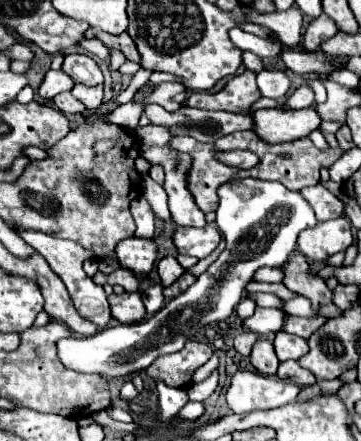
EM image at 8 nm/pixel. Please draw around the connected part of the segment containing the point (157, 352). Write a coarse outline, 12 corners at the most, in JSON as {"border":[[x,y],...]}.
{"border":[[277,182],[217,196],[225,252],[149,320],[61,338],[65,368],[123,378],[227,320],[317,224]]}

